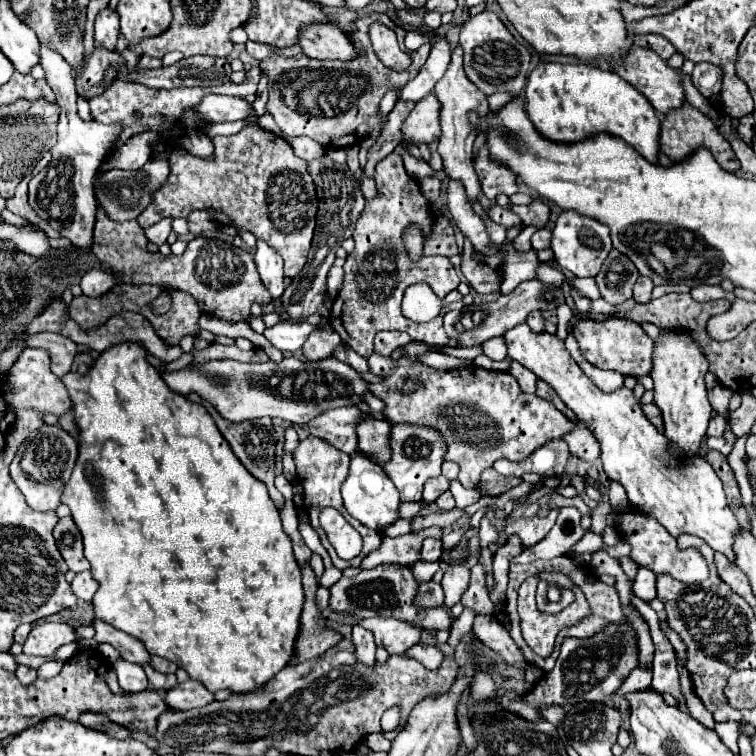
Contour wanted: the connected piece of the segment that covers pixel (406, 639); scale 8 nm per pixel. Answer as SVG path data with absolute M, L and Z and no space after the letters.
M382 616L364 618L358 624L362 628L372 630L376 646L384 646L388 654L402 654L410 646L418 644L422 632L420 628L408 622L400 622L396 618L382 618Z

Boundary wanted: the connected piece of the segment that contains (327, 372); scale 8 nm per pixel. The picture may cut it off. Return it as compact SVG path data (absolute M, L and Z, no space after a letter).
M284 358L282 362L268 360L266 364L212 360L202 366L188 366L170 374L164 372L162 378L174 392L198 392L202 398L212 402L216 410L230 422L272 416L282 418L290 424L308 424L320 412L326 412L330 408L364 404L364 394L370 392L370 382L366 382L350 364L336 358L326 358L320 362Z

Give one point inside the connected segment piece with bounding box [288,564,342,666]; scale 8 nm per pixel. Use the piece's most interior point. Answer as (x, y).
(314, 638)

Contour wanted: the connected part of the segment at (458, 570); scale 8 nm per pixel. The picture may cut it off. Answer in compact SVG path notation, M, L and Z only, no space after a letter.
M450 566L444 572L442 588L444 588L444 594L446 594L444 604L448 608L452 608L454 604L460 602L460 598L468 590L468 582L470 582L470 570L466 566Z

